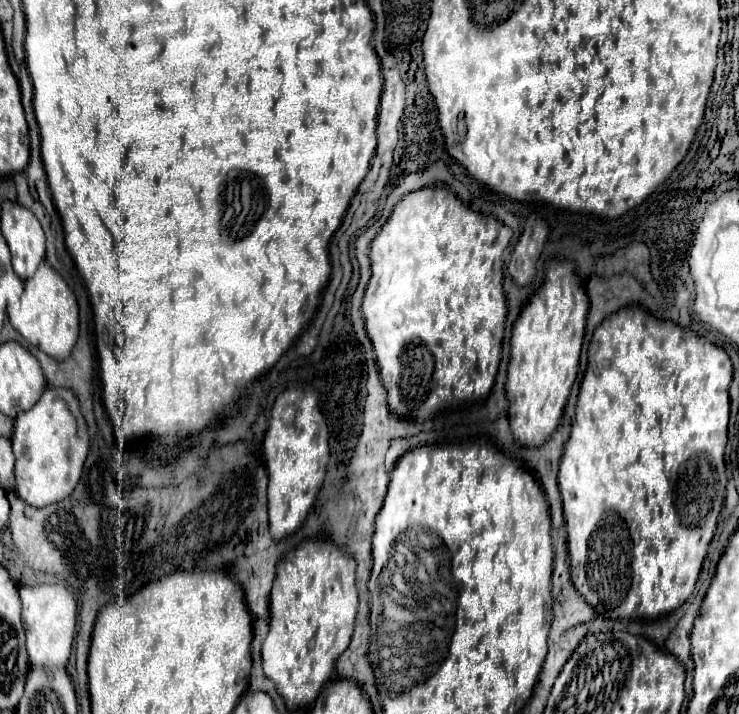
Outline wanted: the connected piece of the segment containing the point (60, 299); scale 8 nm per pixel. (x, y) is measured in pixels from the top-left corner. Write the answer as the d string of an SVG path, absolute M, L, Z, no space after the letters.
M44 260L36 274L24 282L20 298L8 302L10 324L32 344L38 346L46 356L62 362L70 356L72 346L78 338L78 302L64 278Z

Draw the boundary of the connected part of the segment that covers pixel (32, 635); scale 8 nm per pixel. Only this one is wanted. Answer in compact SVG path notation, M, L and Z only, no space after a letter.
M22 586L22 626L26 630L26 650L32 668L62 668L66 666L76 636L76 606L74 596L64 586Z

